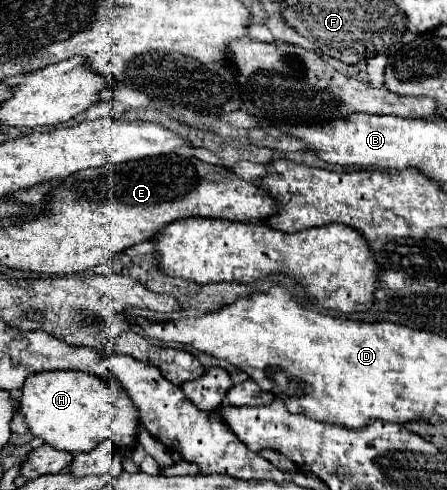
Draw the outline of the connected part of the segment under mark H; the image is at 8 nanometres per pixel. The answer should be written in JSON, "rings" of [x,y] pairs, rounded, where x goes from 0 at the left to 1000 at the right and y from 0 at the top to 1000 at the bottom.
{"rings":[[[87,761],[56,778],[43,839],[69,884],[132,920],[195,924],[226,900],[248,900],[266,920],[306,912],[311,843],[262,778],[235,778],[199,761]]]}

